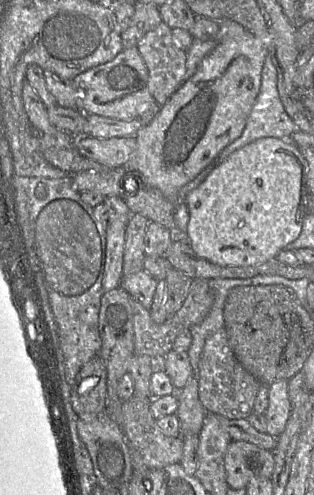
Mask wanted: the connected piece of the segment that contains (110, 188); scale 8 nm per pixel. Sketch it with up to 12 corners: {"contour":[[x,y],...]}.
{"contour":[[222,38],[136,133],[123,165],[70,174],[124,200],[179,190],[241,135],[265,43]]}

